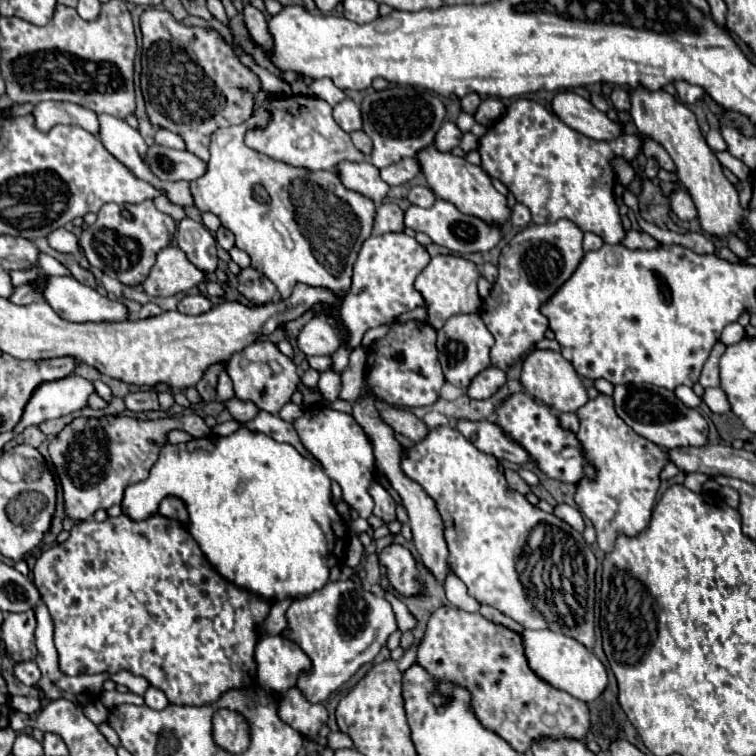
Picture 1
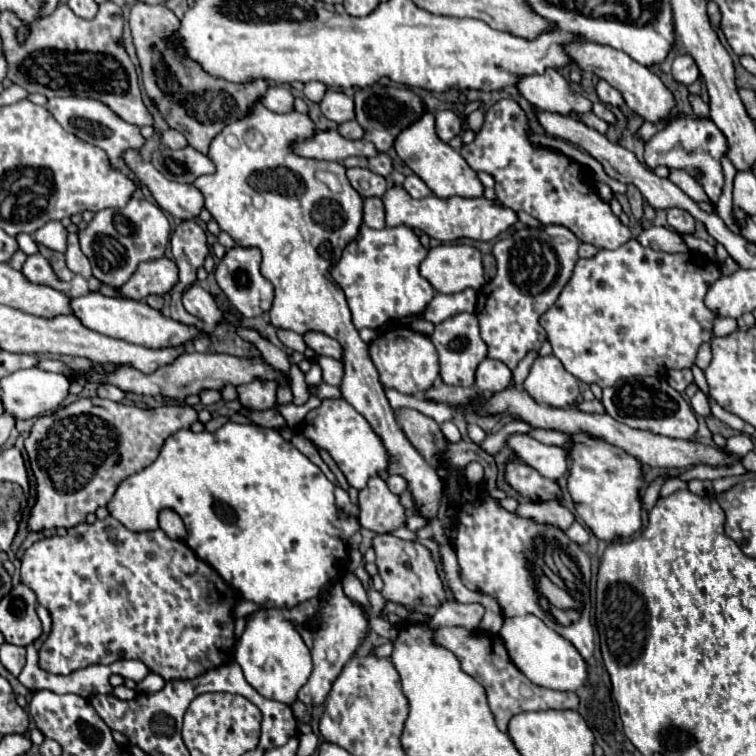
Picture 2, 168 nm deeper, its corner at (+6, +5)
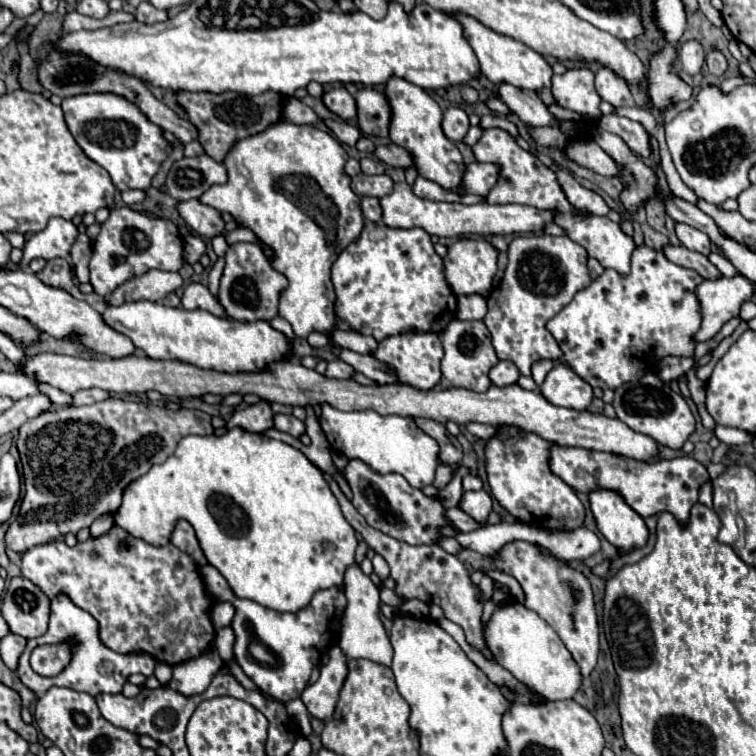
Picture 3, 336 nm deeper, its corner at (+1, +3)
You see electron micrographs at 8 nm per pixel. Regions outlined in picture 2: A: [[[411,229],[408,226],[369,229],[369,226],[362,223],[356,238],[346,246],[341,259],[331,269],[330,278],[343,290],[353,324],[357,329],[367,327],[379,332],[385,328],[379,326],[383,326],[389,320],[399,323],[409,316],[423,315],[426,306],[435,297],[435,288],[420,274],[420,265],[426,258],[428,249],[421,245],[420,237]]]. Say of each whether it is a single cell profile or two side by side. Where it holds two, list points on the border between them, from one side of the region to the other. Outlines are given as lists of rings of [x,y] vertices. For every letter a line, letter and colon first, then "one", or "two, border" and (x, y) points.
A: one

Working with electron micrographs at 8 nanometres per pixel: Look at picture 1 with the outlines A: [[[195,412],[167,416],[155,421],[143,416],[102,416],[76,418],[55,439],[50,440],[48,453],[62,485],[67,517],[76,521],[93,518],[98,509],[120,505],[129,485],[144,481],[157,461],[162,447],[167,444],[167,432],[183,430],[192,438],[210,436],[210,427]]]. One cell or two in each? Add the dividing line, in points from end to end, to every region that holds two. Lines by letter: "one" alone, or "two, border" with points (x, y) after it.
A: one

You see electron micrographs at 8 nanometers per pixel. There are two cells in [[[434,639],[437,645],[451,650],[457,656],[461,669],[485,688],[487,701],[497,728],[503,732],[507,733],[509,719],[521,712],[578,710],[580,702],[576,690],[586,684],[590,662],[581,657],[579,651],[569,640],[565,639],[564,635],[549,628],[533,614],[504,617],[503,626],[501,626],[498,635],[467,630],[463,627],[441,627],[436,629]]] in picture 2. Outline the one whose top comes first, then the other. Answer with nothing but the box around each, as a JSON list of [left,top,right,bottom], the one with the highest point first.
[[499,614,589,692],[434,627,580,733]]

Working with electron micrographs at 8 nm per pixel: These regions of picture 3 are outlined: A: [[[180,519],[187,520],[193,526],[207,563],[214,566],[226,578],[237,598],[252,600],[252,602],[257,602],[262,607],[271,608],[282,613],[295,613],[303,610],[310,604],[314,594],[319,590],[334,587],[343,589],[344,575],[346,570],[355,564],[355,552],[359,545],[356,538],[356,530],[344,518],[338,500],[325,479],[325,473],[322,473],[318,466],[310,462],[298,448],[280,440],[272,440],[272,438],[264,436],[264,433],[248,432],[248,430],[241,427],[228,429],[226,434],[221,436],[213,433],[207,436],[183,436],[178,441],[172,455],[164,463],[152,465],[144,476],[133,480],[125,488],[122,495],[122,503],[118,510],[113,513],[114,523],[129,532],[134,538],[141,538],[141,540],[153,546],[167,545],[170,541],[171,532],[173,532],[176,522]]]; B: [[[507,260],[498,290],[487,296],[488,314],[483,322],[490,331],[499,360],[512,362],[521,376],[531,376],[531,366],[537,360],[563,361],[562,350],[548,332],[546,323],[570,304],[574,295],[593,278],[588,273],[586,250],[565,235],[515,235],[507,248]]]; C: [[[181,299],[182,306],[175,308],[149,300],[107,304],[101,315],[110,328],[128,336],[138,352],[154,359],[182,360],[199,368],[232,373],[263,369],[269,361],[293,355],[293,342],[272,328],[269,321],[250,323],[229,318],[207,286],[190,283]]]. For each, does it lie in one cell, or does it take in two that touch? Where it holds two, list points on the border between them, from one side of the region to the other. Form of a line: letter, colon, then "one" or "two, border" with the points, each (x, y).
A: one
B: one
C: two, border (181, 307), (186, 309), (205, 309), (219, 317), (229, 318)

